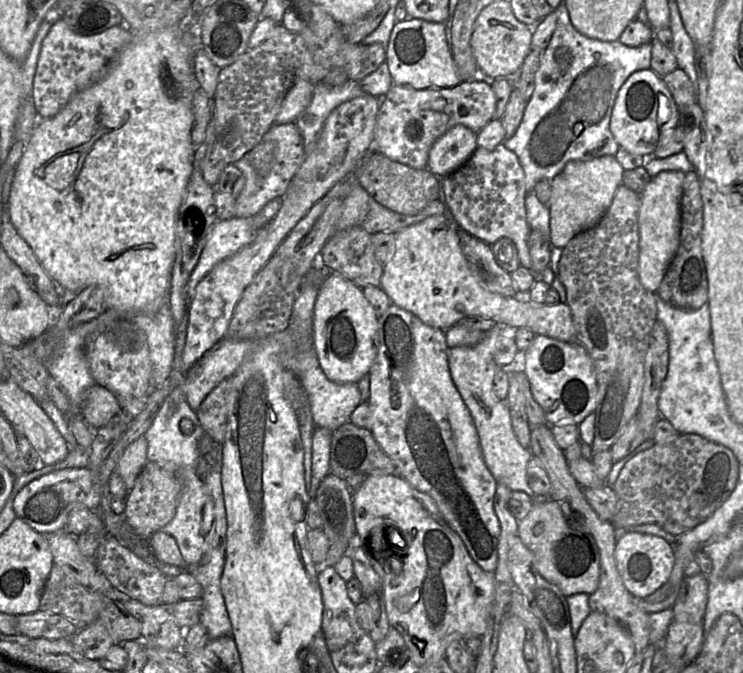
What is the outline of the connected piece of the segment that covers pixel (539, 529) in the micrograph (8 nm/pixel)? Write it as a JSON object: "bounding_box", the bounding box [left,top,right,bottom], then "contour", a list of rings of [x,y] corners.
{"bounding_box":[518,500,600,597],"contour":[[[547,500],[533,503],[527,516],[518,522],[518,536],[522,543],[532,552],[534,567],[548,582],[559,588],[568,597],[577,593],[594,593],[599,585],[600,553],[583,517],[566,503]]]}

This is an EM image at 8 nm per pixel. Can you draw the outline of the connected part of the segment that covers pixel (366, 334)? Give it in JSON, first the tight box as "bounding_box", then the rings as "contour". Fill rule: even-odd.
{"bounding_box":[313,270,378,383],"contour":[[[335,270],[326,271],[314,307],[313,340],[328,379],[357,383],[370,372],[378,351],[378,316],[362,288]]]}

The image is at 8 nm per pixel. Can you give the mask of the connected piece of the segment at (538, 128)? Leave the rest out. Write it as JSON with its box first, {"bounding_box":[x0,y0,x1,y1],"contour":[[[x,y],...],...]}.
{"bounding_box":[502,2,651,195],"contour":[[[564,2],[555,10],[558,17],[556,30],[542,53],[535,76],[535,89],[517,131],[502,143],[518,157],[525,175],[526,195],[533,192],[540,179],[551,181],[569,161],[589,161],[616,155],[620,147],[610,131],[610,120],[618,92],[632,73],[651,68],[651,43],[628,47],[619,40],[604,42],[586,37],[571,23]]]}

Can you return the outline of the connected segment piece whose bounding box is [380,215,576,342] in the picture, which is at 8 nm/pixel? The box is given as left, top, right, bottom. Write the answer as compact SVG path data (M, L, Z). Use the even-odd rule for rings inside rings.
M433 215L405 227L396 233L395 249L383 265L380 287L390 301L413 313L425 324L445 331L464 318L483 316L496 324L512 326L517 329L527 328L535 335L543 335L564 342L576 342L572 314L566 303L557 305L534 304L530 301L518 301L514 297L506 297L484 289L473 276L462 252L458 236L458 227L453 219L444 215Z

